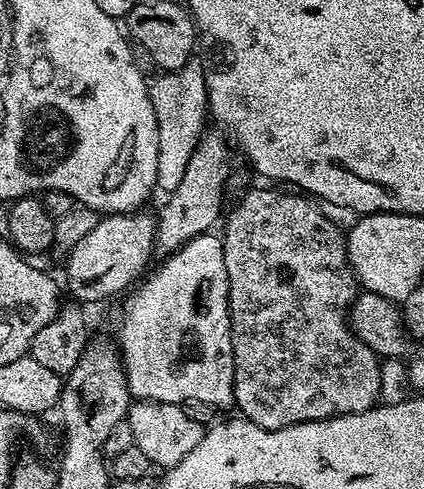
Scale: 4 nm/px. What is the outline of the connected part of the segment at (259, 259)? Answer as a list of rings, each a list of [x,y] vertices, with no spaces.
[[[254,187],[251,191],[246,191],[242,195],[242,200],[235,205],[225,216],[226,228],[220,231],[222,240],[222,252],[224,253],[224,269],[228,269],[228,305],[230,306],[230,328],[232,329],[232,357],[234,358],[234,407],[237,414],[243,419],[247,419],[249,423],[260,425],[264,429],[271,431],[272,429],[284,429],[288,425],[296,425],[304,421],[320,421],[321,419],[331,419],[332,417],[340,417],[341,415],[351,415],[352,413],[364,413],[370,407],[375,406],[379,402],[378,394],[382,391],[382,367],[380,356],[372,349],[368,349],[368,345],[364,345],[364,341],[360,341],[360,337],[354,335],[354,330],[350,328],[348,322],[348,312],[350,306],[354,303],[354,299],[360,293],[357,279],[354,278],[354,270],[350,268],[350,263],[346,260],[346,241],[344,238],[343,228],[338,228],[324,212],[323,208],[317,202],[311,201],[305,194],[290,193],[294,195],[285,195],[282,191],[269,191],[266,187]]]

